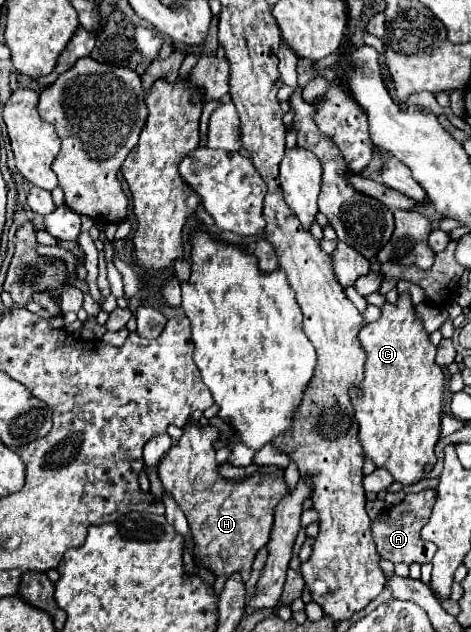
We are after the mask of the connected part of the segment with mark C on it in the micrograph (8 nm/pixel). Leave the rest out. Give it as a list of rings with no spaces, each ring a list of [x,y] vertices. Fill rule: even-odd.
[[[399,294],[395,304],[385,302],[381,318],[361,328],[359,340],[367,352],[361,394],[351,394],[359,420],[359,440],[365,456],[387,468],[403,486],[425,478],[425,464],[435,464],[435,444],[441,430],[445,392],[443,368],[435,364],[437,348],[431,344],[409,294]]]

